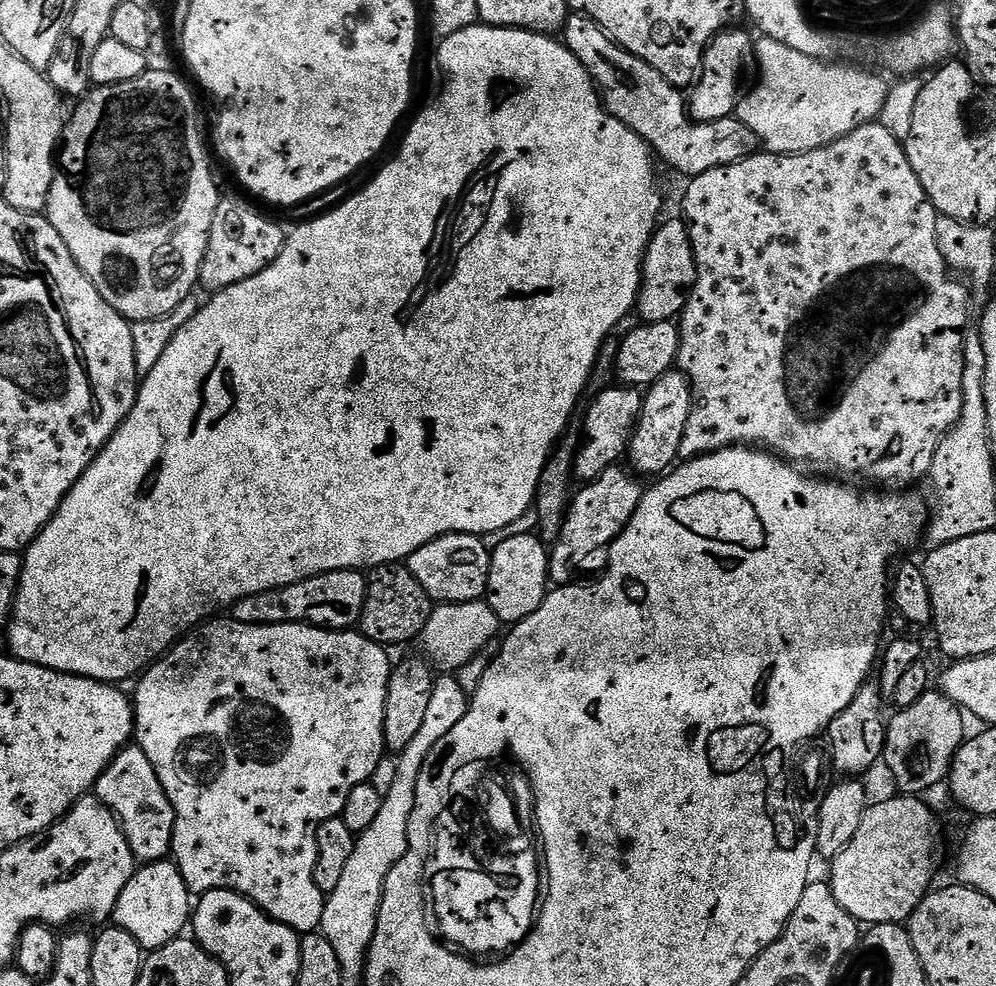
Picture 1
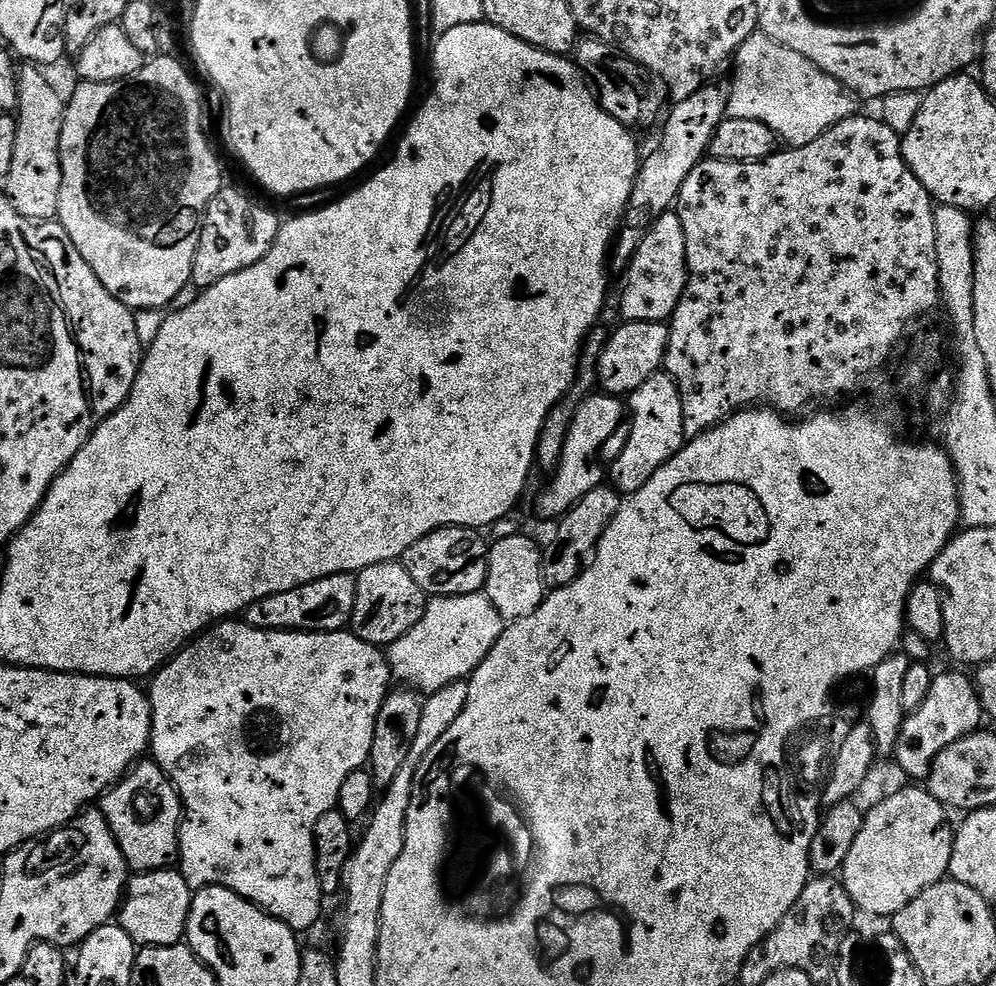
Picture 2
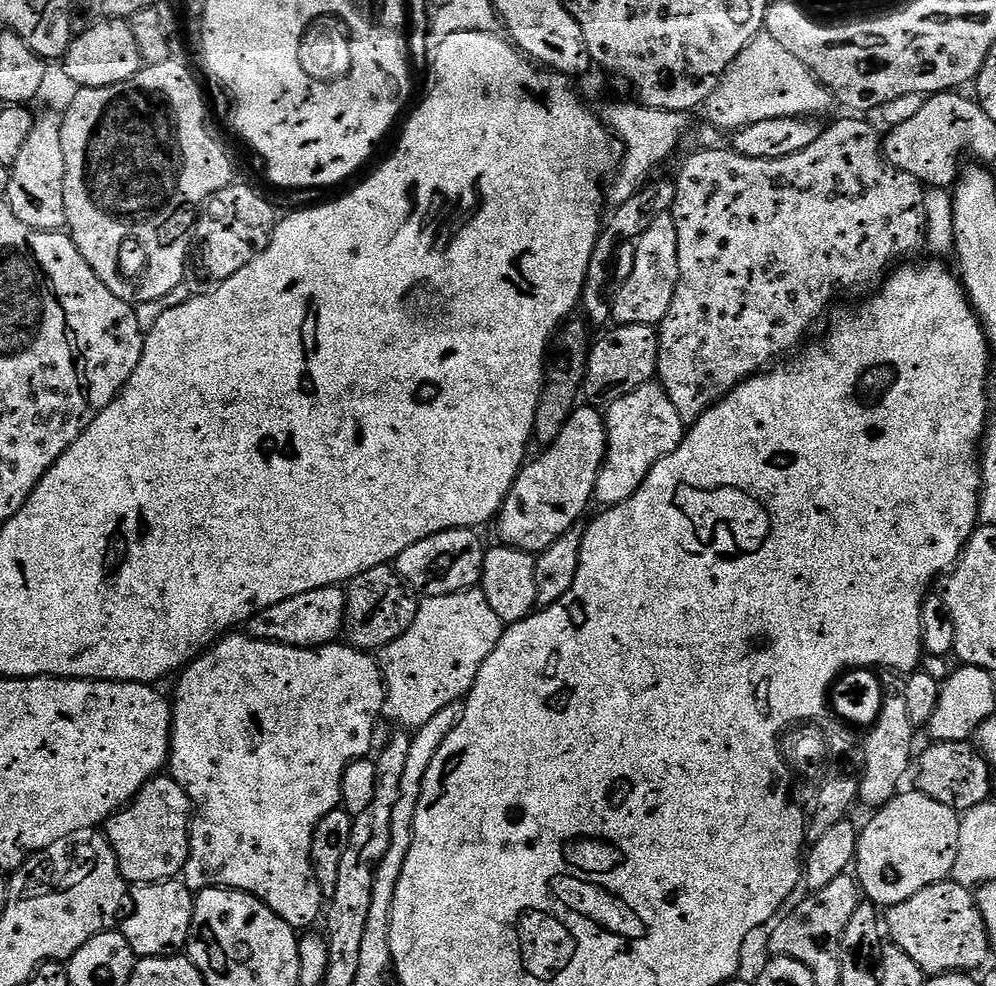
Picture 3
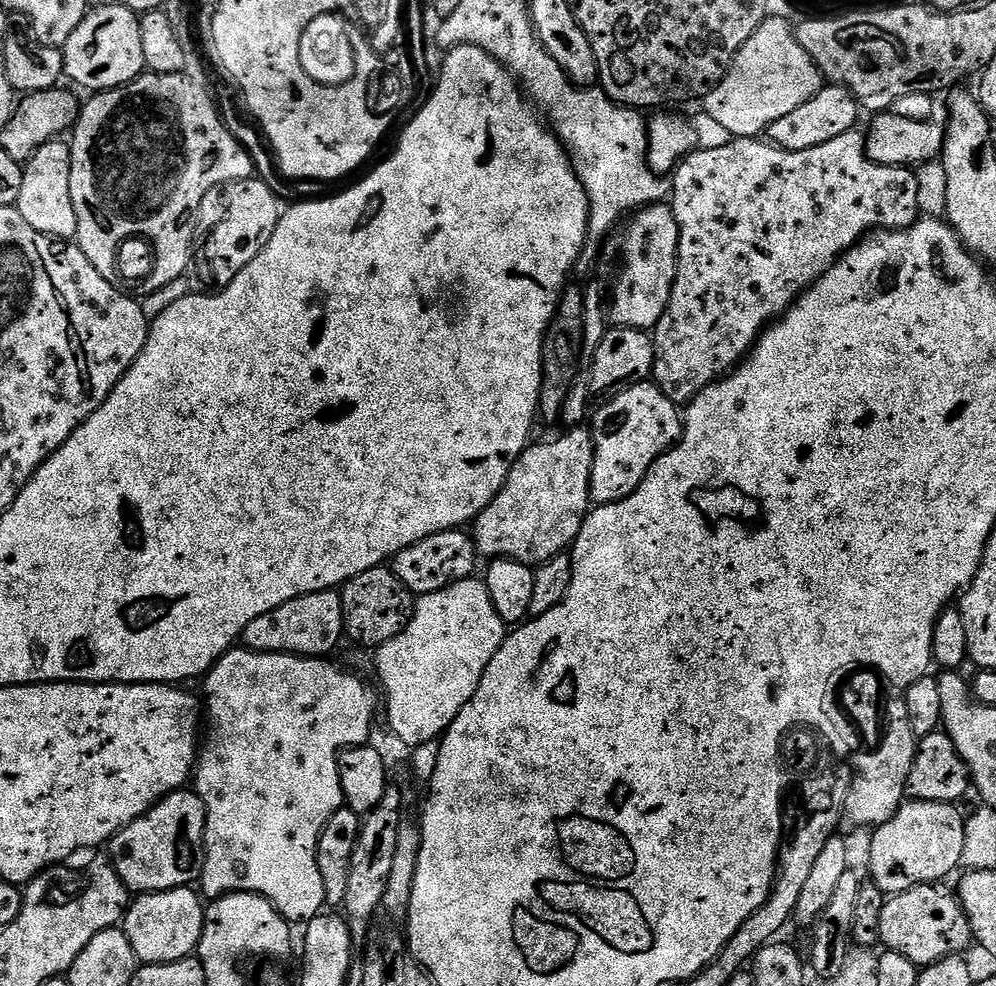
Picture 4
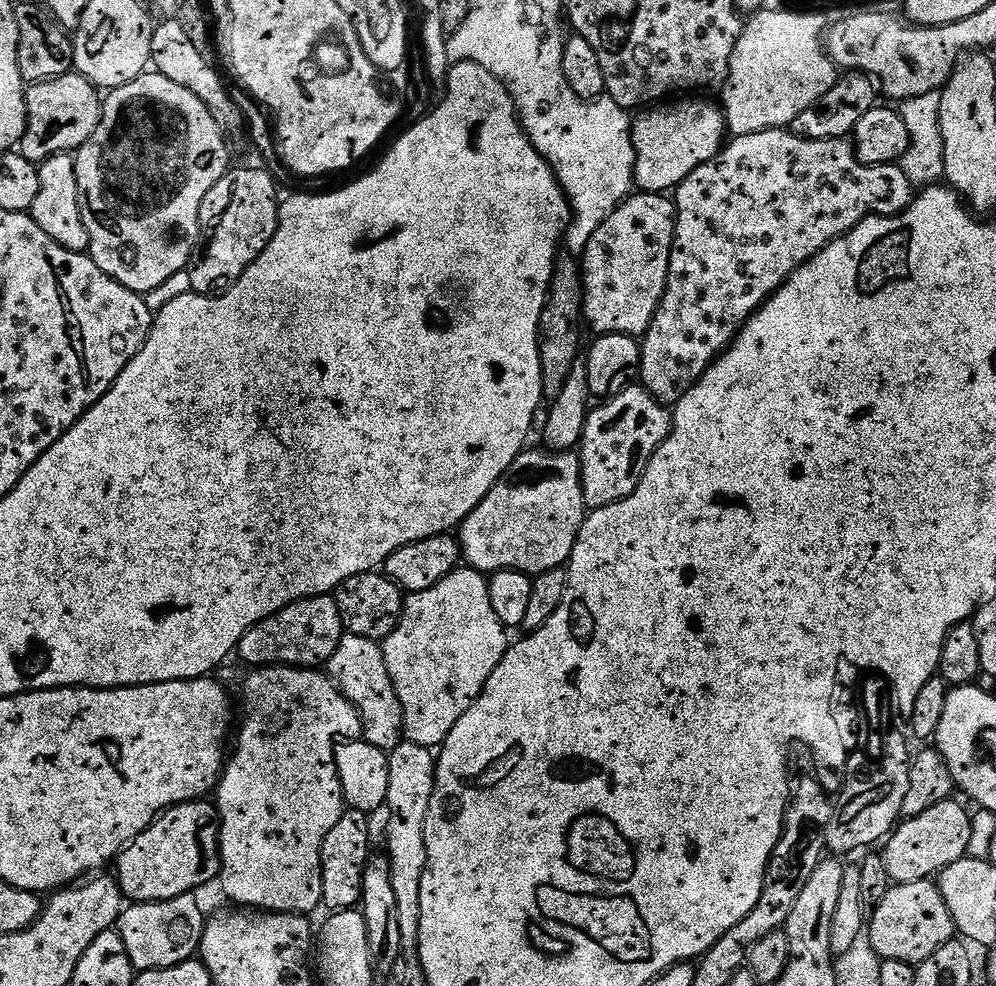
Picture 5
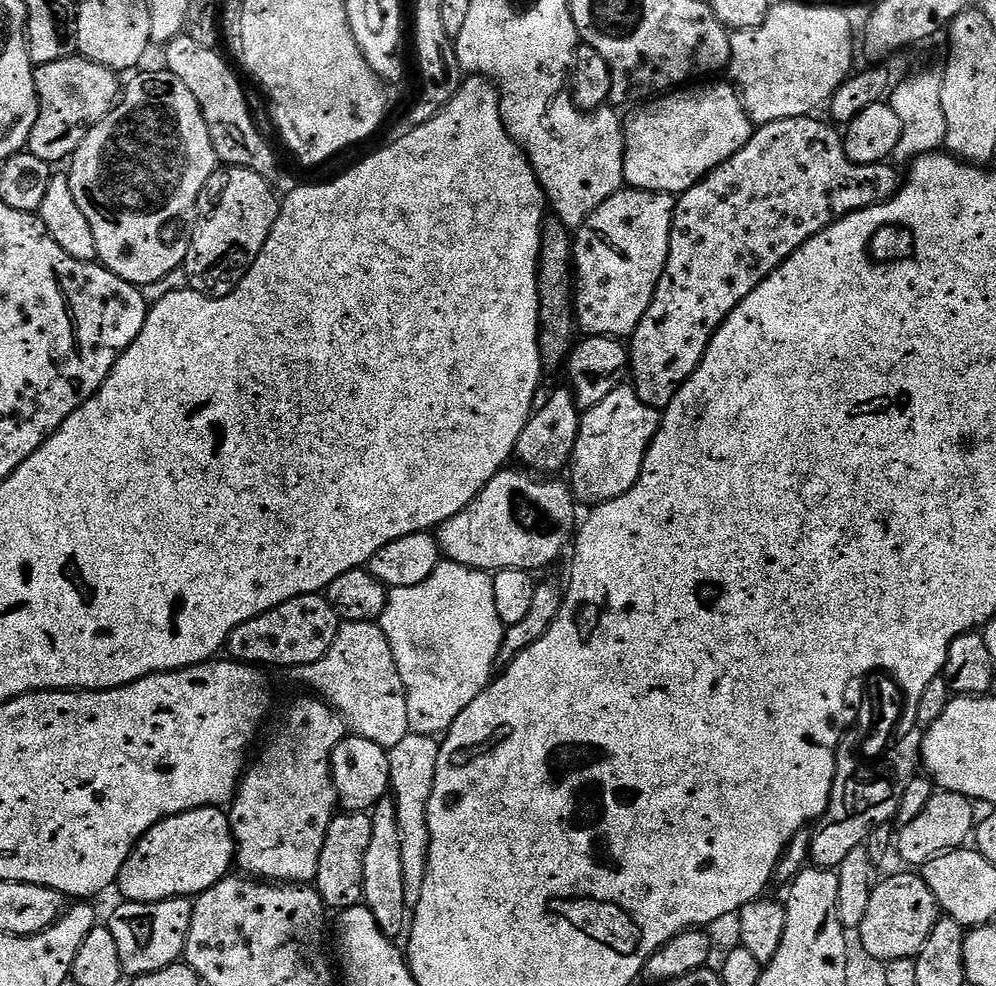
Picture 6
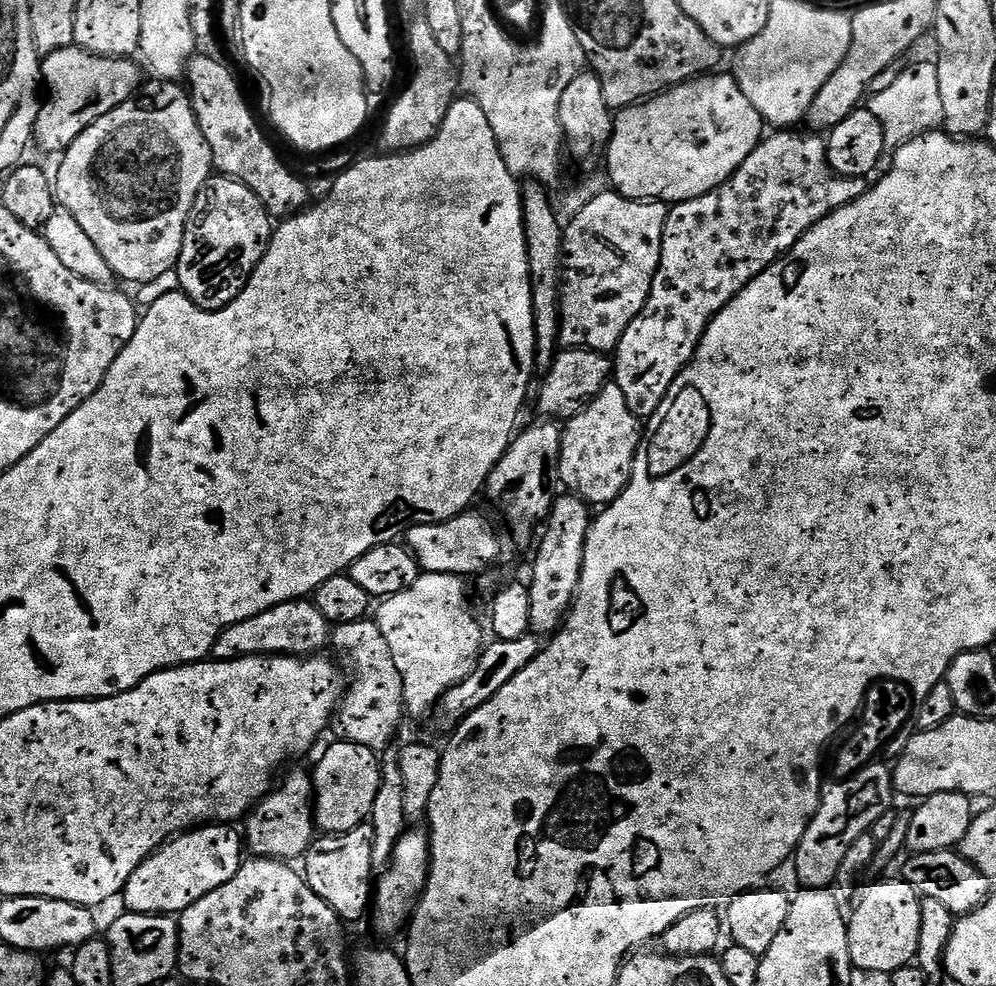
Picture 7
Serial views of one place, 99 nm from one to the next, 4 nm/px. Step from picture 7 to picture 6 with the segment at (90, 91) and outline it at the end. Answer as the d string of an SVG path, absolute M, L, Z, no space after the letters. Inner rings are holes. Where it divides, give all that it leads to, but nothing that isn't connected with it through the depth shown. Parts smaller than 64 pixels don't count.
M73 54L58 62L39 65L34 79L38 118L28 139L27 151L34 158L45 160L49 166L56 166L59 160L67 161L88 131L108 117L118 99L118 76L111 69Z

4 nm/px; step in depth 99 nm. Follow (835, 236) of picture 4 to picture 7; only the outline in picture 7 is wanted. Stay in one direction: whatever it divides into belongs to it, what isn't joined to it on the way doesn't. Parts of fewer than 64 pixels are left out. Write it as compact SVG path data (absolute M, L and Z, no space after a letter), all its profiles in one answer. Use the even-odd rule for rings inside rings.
M776 130L765 135L764 139L750 154L750 158L746 158L746 162L742 162L742 166L738 166L736 173L726 183L715 188L710 194L702 194L702 198L694 198L669 207L664 237L662 238L662 254L658 262L658 270L654 274L654 282L650 286L650 294L646 298L642 310L634 318L634 322L630 322L630 326L626 326L626 334L622 334L614 353L614 382L618 386L618 390L622 390L622 394L626 398L626 406L630 406L630 414L637 416L641 422L647 422L654 414L654 410L658 410L662 398L666 398L666 390L670 390L676 375L691 362L692 355L696 352L696 347L700 344L702 334L708 329L708 323L712 321L712 317L718 315L750 281L758 278L758 274L762 274L762 270L766 270L784 253L789 252L814 224L822 222L822 218L826 218L844 204L854 202L864 192L868 191L870 184L867 179L855 176L839 176L829 166L828 146L823 135L813 134L811 131L808 131L809 133L796 131L800 130Z

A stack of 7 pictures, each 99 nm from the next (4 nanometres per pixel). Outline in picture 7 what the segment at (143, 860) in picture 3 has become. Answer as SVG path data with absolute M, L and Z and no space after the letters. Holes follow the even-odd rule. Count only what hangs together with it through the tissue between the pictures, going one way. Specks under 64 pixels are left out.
M209 824L165 840L164 845L146 857L134 874L130 874L122 893L123 907L130 912L179 914L194 906L198 898L206 898L210 890L226 886L226 882L238 874L242 863L242 840L232 830L228 826Z

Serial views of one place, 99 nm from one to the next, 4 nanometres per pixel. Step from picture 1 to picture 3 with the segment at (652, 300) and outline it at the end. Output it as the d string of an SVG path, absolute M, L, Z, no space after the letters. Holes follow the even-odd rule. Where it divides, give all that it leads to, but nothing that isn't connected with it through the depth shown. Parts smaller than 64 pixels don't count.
M665 214L653 219L650 228L635 241L636 257L633 269L624 284L611 298L612 320L617 325L651 324L659 326L674 302L674 290L678 286L678 230L671 215Z

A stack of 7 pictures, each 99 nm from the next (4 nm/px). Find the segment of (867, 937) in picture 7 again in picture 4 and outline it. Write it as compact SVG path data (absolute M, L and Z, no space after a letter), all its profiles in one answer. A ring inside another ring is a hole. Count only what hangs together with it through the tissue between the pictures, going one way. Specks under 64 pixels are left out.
M939 883L919 884L905 892L889 895L885 899L888 901L880 908L880 940L887 951L902 954L918 966L927 966L944 960L948 956L967 953L968 944L973 943L972 927L968 924L959 899L953 893L951 896L946 889L940 887L944 886Z

